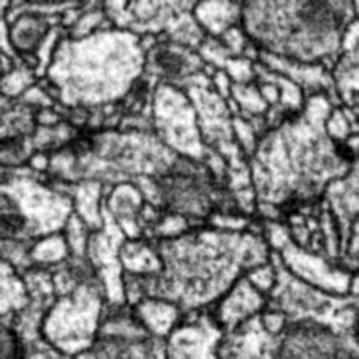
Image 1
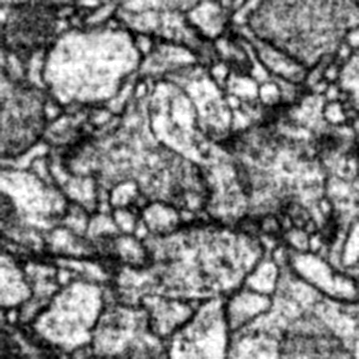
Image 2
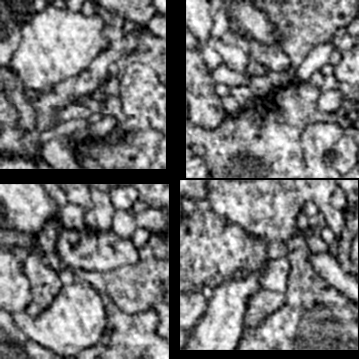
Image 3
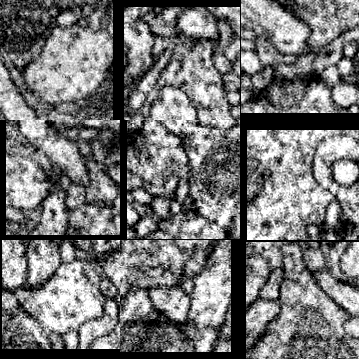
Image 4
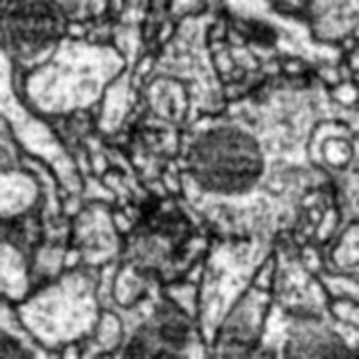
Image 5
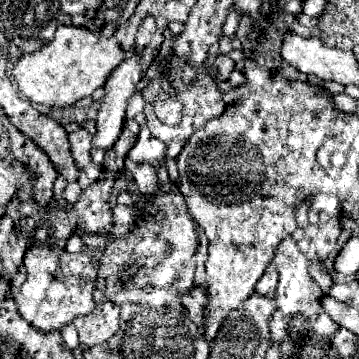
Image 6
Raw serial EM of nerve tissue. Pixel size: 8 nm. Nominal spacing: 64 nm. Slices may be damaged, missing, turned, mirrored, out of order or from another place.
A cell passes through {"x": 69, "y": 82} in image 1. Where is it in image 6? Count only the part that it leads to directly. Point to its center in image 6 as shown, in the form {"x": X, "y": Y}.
{"x": 76, "y": 62}

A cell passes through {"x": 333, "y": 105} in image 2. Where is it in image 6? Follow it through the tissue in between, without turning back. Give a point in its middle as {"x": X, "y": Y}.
{"x": 343, "y": 102}

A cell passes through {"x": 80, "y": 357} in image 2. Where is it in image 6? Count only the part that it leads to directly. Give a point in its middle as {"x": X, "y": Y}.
{"x": 95, "y": 329}

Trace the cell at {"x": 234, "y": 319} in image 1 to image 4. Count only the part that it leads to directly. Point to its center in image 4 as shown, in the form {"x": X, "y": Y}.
{"x": 253, "y": 326}

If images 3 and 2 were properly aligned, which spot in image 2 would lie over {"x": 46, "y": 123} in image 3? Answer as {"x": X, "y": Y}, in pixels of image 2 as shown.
{"x": 47, "y": 130}

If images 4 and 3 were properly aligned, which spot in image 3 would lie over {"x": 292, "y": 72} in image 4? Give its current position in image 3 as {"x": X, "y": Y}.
{"x": 282, "y": 73}

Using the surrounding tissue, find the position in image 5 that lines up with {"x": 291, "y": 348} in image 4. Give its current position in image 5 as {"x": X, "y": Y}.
{"x": 283, "y": 337}

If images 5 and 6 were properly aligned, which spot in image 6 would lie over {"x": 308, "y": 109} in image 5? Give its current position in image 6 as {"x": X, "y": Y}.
{"x": 310, "y": 118}

